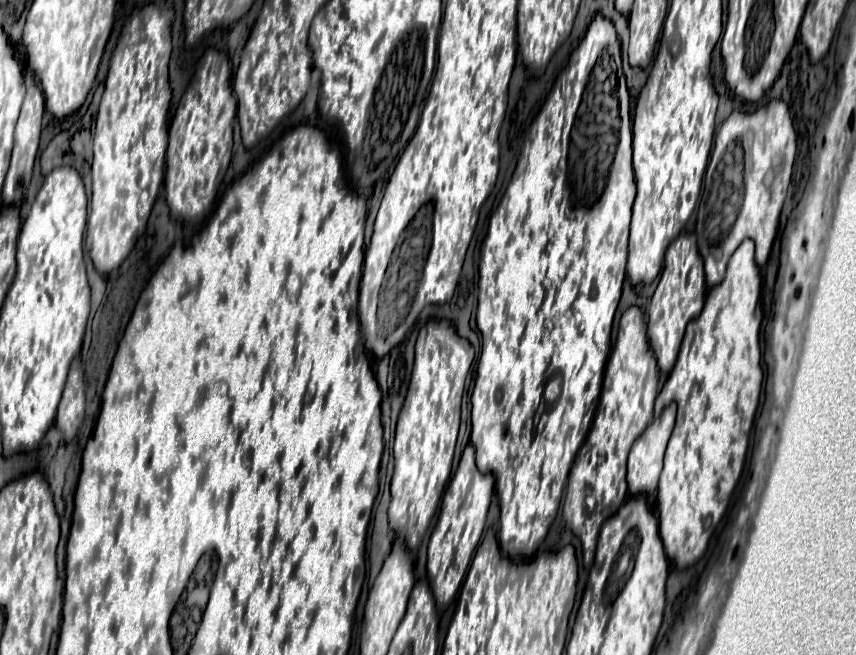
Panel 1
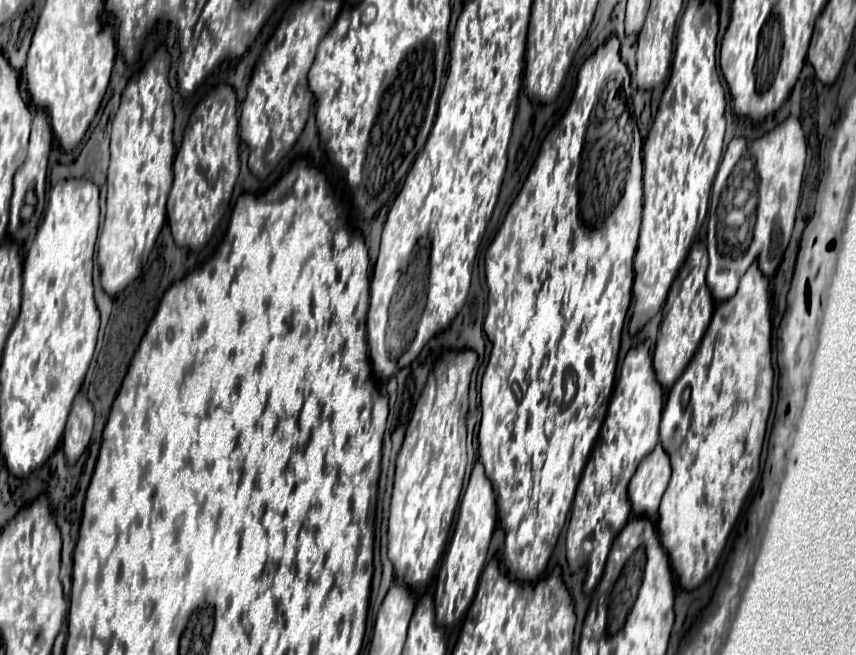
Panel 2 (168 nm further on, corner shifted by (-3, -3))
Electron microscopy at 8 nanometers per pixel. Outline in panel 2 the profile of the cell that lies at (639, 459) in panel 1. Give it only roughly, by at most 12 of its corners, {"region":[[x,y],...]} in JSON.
{"region":[[658,443],[628,485],[632,513],[656,517],[670,481]]}

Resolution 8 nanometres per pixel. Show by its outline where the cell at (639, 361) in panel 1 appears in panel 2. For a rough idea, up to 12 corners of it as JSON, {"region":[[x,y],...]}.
{"region":[[650,343],[624,357],[566,531],[572,572],[602,575],[626,487],[658,443]]}

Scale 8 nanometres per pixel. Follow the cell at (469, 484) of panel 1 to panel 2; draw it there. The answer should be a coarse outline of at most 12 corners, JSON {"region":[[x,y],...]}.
{"region":[[476,461],[434,593],[442,627],[466,615],[496,495]]}

